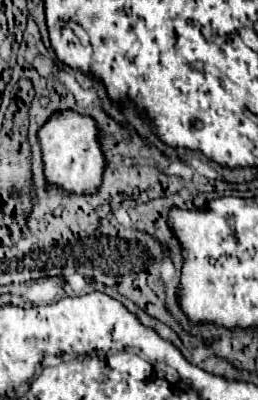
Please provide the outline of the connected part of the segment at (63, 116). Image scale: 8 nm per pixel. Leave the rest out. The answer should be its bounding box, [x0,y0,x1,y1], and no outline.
[37,108,105,194]

